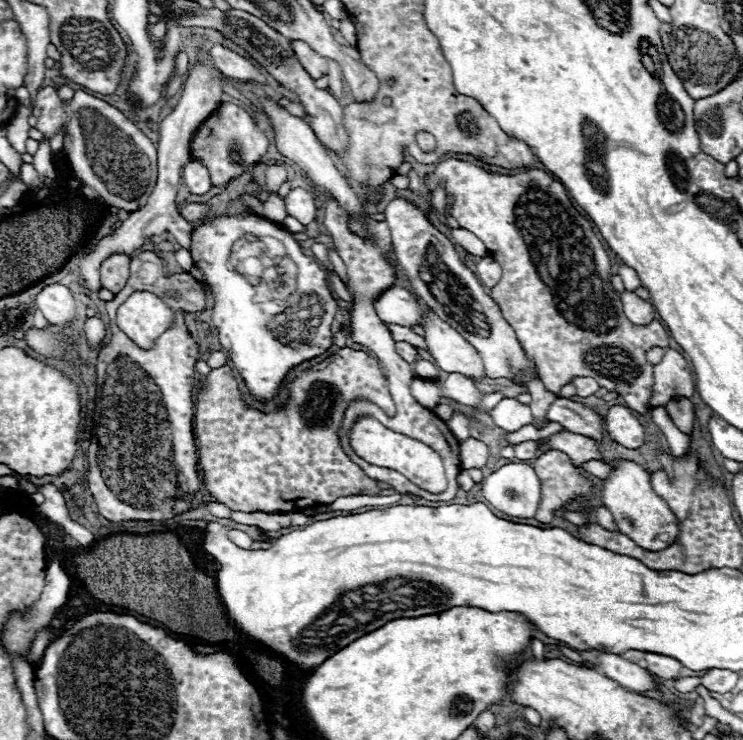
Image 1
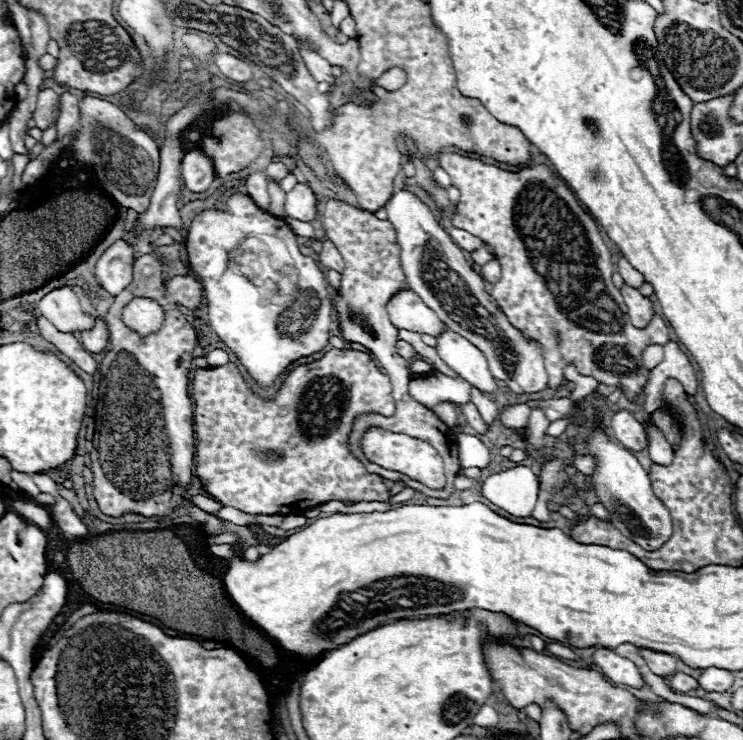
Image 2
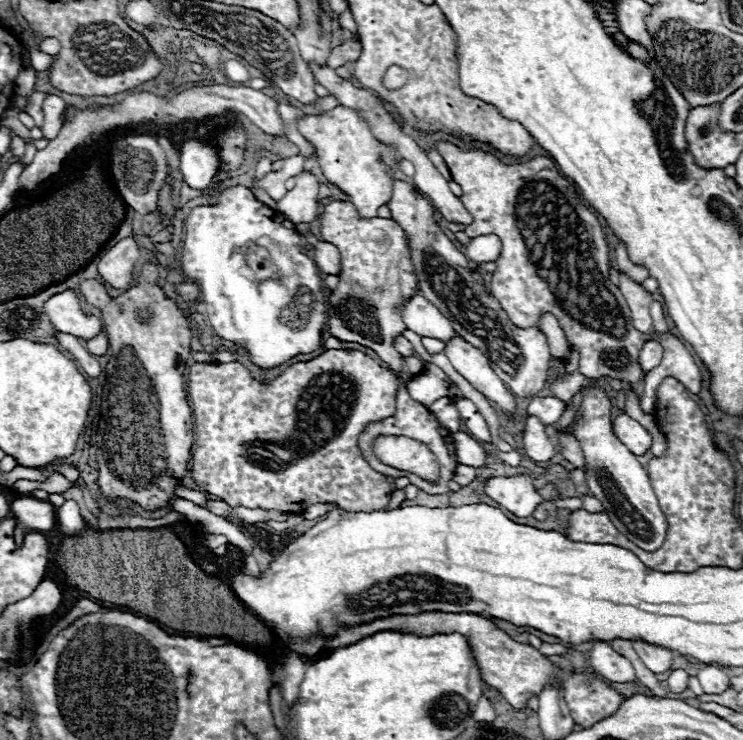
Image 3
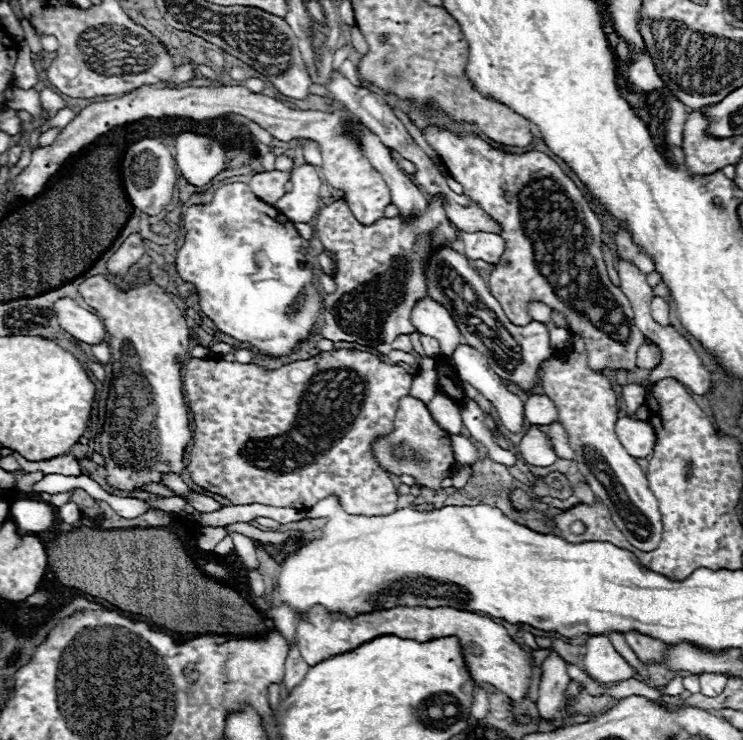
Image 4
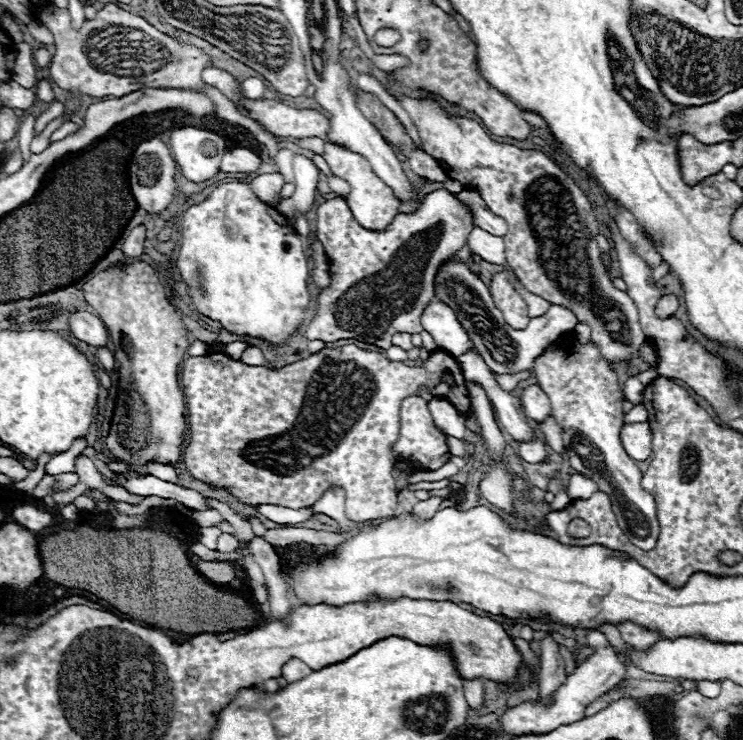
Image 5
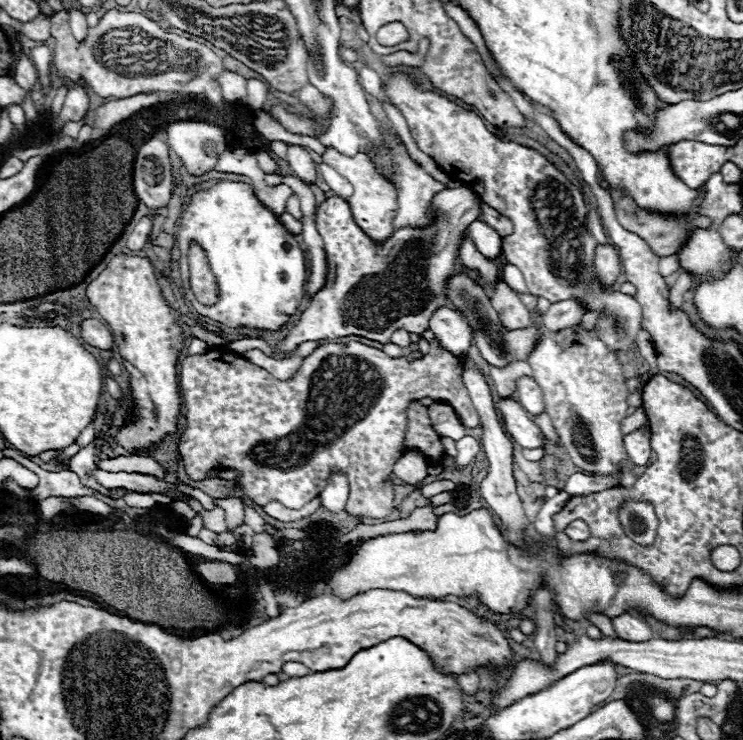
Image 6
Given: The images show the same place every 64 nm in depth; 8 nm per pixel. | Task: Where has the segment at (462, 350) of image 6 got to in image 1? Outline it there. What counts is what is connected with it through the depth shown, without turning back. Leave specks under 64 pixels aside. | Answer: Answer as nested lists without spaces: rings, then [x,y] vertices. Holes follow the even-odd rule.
[[[398,284],[386,288],[378,298],[372,302],[376,314],[384,322],[400,324],[400,326],[410,326],[420,322],[420,308],[416,300]]]

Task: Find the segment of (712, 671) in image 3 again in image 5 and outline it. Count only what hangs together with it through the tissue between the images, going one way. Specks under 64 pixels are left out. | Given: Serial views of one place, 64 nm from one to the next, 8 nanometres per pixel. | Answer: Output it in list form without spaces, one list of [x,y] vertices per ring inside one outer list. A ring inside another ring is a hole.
[[[700,680],[698,682],[698,692],[704,694],[706,698],[716,698],[720,694],[722,680]]]

